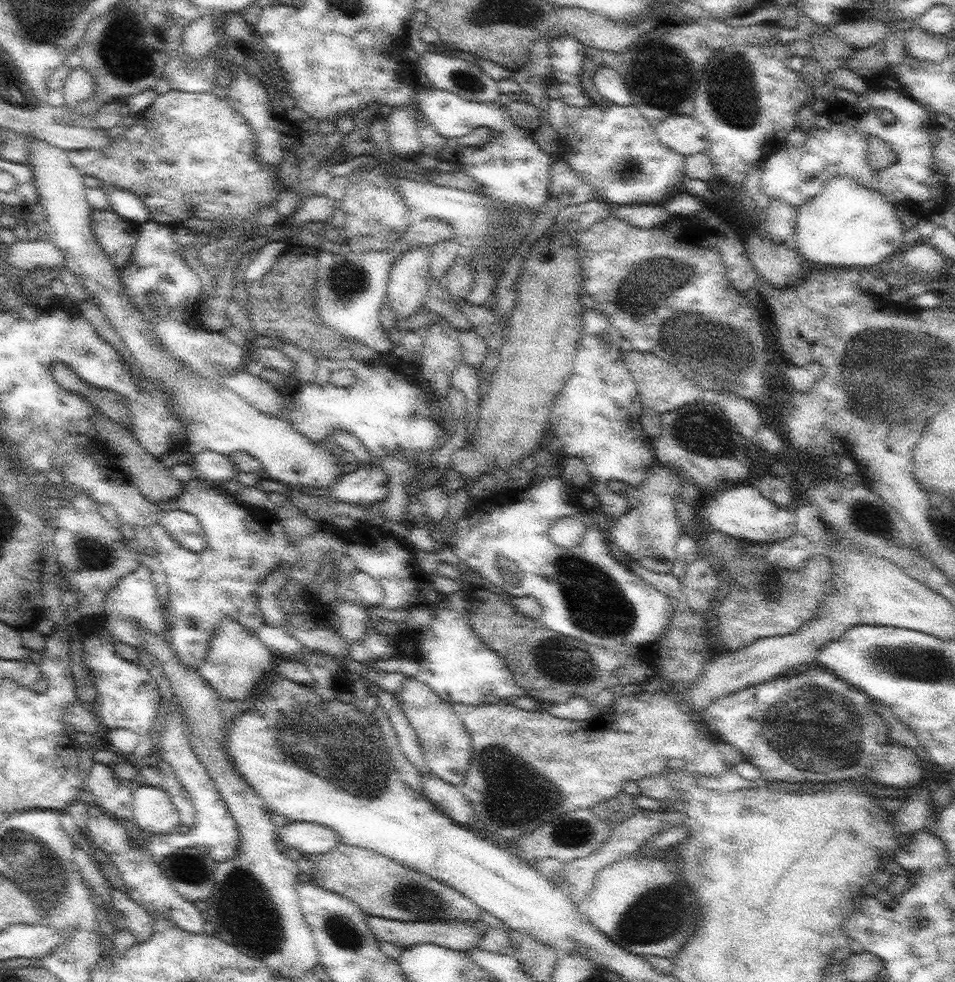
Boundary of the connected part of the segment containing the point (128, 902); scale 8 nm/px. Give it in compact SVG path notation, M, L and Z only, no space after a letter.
M110 884L110 894L114 910L124 915L128 924L127 930L136 937L137 943L147 942L153 934L155 921L153 916L146 911L146 908L139 906L130 898L130 895L114 888L112 884Z

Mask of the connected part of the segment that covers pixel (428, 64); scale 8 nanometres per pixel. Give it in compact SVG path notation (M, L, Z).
M426 51L415 66L429 78L432 87L458 94L472 102L496 102L500 92L499 82L488 76L476 62Z

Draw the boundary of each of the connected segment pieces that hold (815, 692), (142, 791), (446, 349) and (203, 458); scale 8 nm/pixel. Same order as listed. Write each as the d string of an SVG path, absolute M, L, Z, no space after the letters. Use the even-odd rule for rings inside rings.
M818 664L816 668L810 668L805 672L791 674L790 677L787 675L778 675L772 680L766 680L766 682L760 682L760 684L752 684L744 690L738 690L734 694L728 694L728 696L722 696L722 698L716 698L715 702L710 704L710 707L704 712L703 720L708 724L708 728L712 730L712 734L716 736L717 741L724 741L732 746L735 746L744 754L745 760L757 766L761 772L762 778L766 780L784 780L784 782L790 782L790 784L796 784L796 782L838 782L838 780L851 779L862 775L862 777L870 777L874 779L876 784L879 786L886 785L892 788L900 788L902 790L910 788L917 783L922 781L924 776L924 765L922 760L916 755L914 749L904 746L896 742L890 736L890 725L888 722L880 716L880 713L874 709L874 699L866 694L859 687L851 685L850 682L846 682L843 678L836 676L834 672L829 671L822 665Z
M141 784L133 791L133 822L151 835L172 833L181 825L172 797L162 787Z
M443 317L420 332L424 337L421 372L438 397L448 396L452 373L464 360L458 332Z
M205 451L194 457L199 473L216 488L222 483L236 480L240 473L236 464L227 455Z

